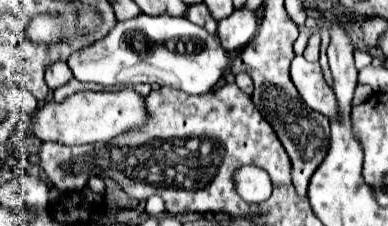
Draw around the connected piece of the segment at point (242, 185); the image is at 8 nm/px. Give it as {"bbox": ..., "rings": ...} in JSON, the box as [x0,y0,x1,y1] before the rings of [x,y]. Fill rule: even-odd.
{"bbox":[236,166,272,202],"rings":[[[254,166],[240,168],[236,172],[236,190],[246,202],[264,202],[266,198],[270,198],[272,192],[270,176]]]}

